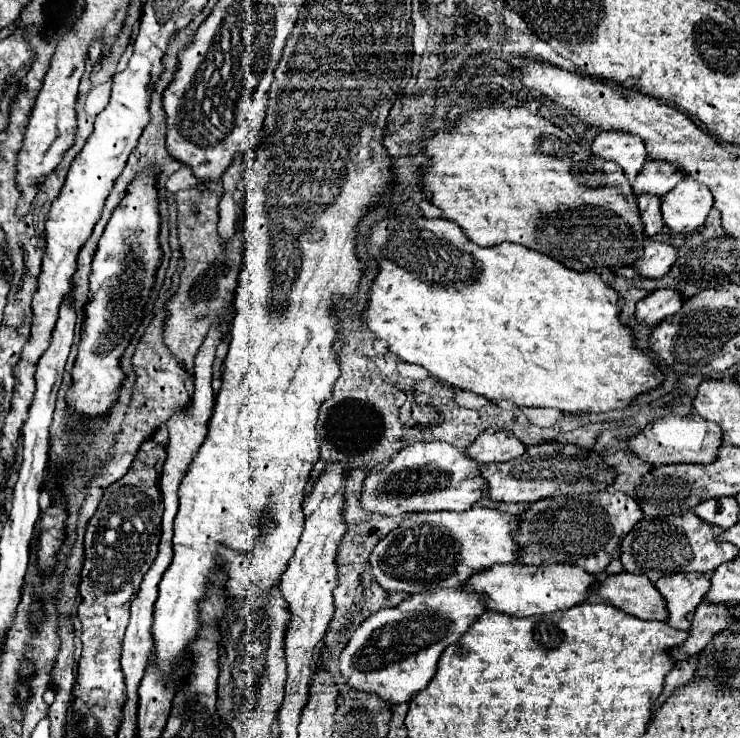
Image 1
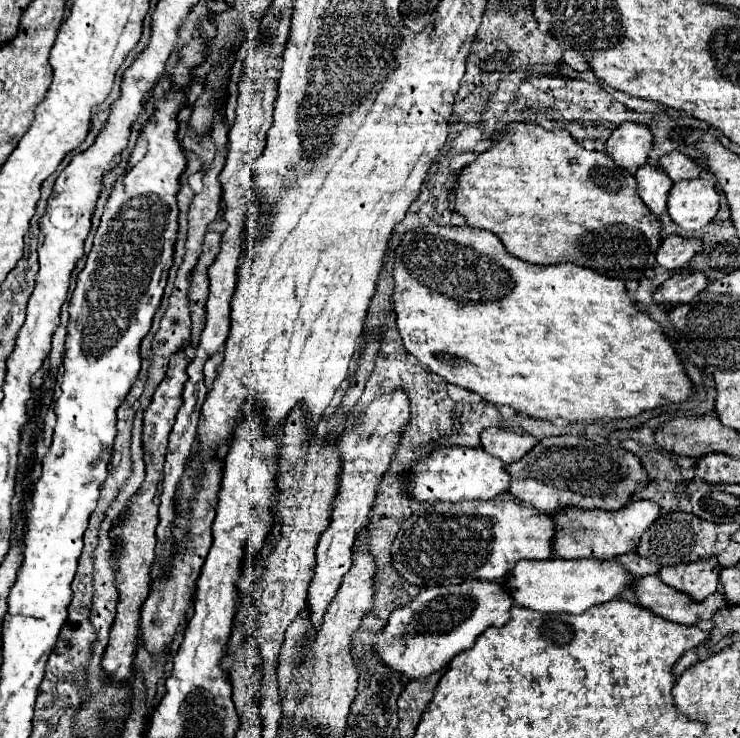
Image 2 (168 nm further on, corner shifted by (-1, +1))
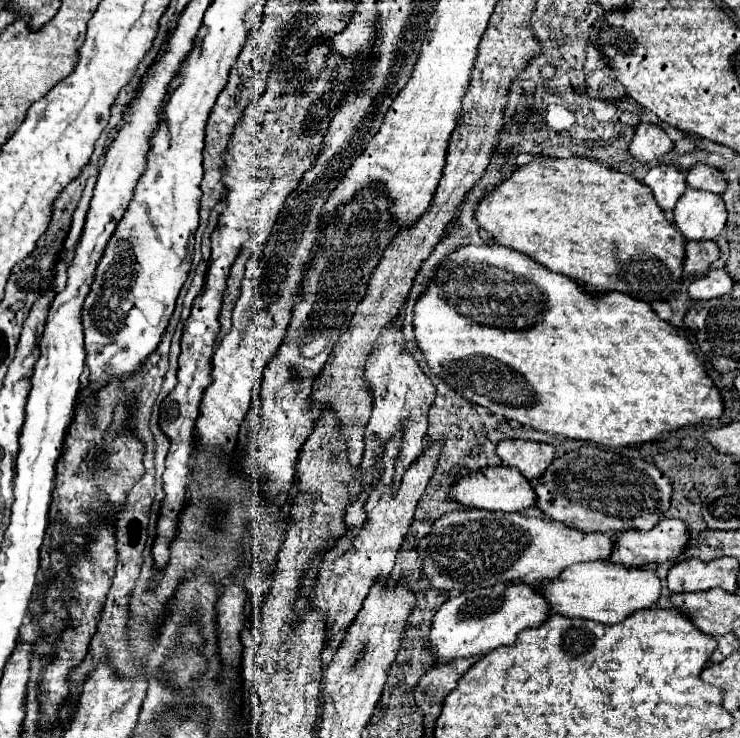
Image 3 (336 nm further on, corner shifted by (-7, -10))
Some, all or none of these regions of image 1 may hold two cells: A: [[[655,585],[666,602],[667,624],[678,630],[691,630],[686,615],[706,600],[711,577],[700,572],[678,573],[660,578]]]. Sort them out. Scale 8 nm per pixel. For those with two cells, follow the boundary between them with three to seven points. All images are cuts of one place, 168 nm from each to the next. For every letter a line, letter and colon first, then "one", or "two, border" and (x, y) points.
A: one

